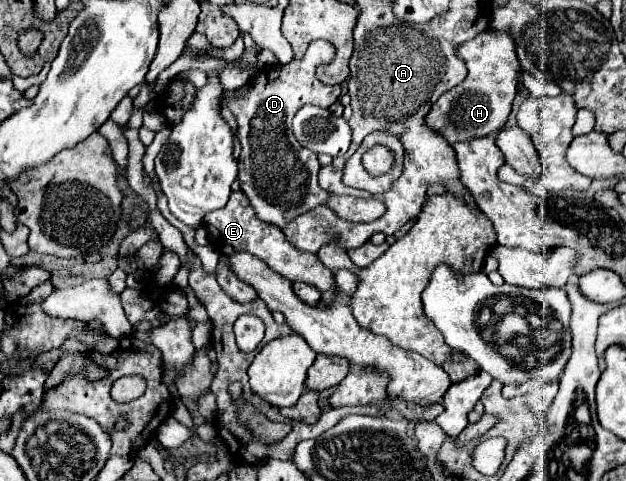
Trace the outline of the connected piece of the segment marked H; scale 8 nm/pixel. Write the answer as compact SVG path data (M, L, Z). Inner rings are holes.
M487 30L473 40L457 48L457 54L467 62L467 78L445 92L431 108L427 122L431 128L441 132L449 144L469 140L477 136L497 134L511 112L513 98L517 94L517 72L519 60L515 54L515 42L509 30Z

